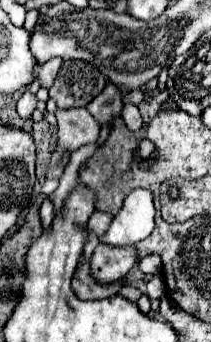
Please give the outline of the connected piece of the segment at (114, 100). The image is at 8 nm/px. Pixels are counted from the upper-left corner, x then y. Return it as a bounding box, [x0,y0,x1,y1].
[86,83,124,125]

